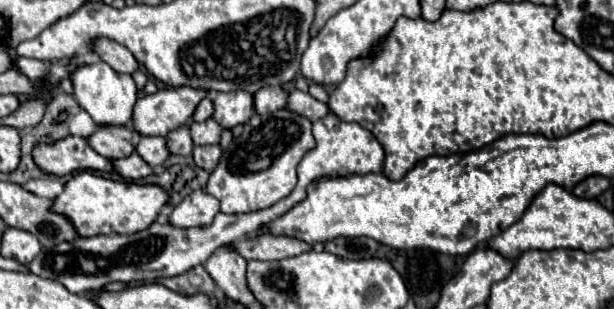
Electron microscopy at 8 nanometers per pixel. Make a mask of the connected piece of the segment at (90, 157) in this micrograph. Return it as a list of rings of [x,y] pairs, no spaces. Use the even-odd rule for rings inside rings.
[[[65,136],[53,144],[35,144],[33,162],[45,174],[67,176],[77,170],[101,170],[113,172],[111,160],[99,156],[85,138]]]

